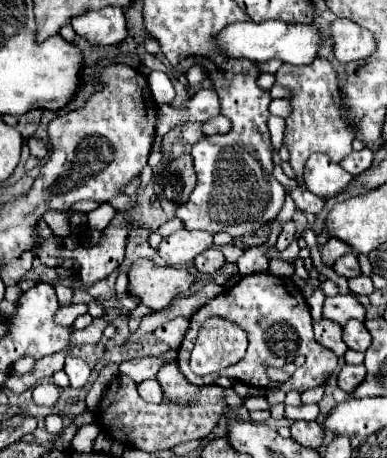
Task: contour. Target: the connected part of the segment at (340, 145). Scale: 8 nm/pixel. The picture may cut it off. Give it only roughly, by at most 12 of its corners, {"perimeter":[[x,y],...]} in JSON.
{"perimeter":[[333,65],[281,67],[289,91],[289,165],[305,187],[313,153],[339,163],[353,133]]}

